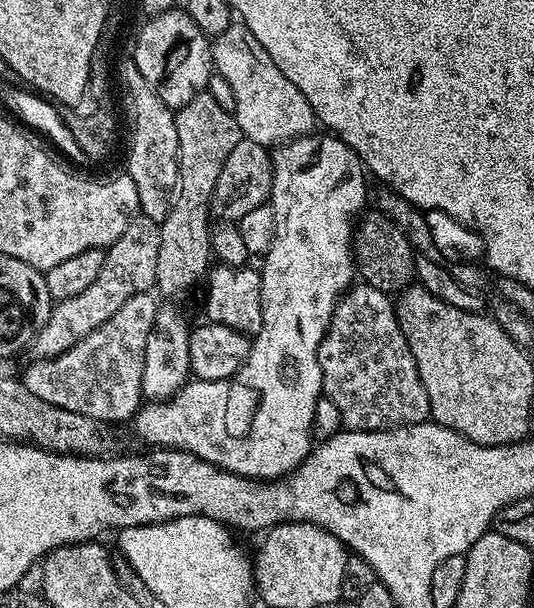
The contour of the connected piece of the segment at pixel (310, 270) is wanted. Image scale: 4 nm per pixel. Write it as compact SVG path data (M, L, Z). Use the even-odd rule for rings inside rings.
M316 133L281 142L271 151L274 240L262 256L264 266L259 267L262 328L251 339L252 347L242 368L226 380L189 380L172 397L141 405L130 426L136 429L145 447L186 450L238 476L257 480L287 478L311 452L314 404L318 404L324 393L318 348L326 336L336 303L354 282L354 223L365 209L364 197L368 194L360 157L335 134Z

